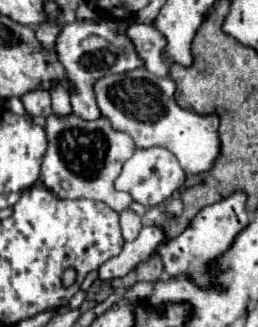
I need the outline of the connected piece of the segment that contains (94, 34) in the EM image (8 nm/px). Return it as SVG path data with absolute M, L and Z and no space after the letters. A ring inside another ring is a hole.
M75 21L63 27L63 31L57 37L55 49L59 53L59 61L65 65L67 75L75 83L75 91L71 91L71 105L73 113L81 117L83 121L95 121L101 117L95 97L91 93L91 85L95 79L109 75L109 73L125 73L137 67L143 67L143 59L137 55L133 41L127 37L127 33L119 33L119 21Z

